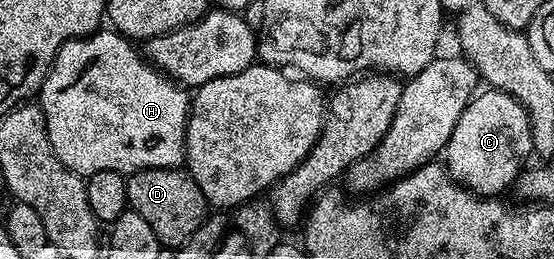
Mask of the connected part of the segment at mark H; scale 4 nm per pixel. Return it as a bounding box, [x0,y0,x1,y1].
[37,29,191,177]

